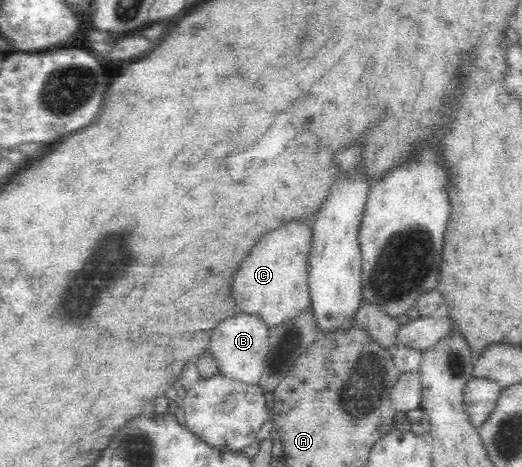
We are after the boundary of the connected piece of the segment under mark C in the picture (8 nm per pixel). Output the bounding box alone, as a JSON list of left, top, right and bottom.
[230,220,313,327]

